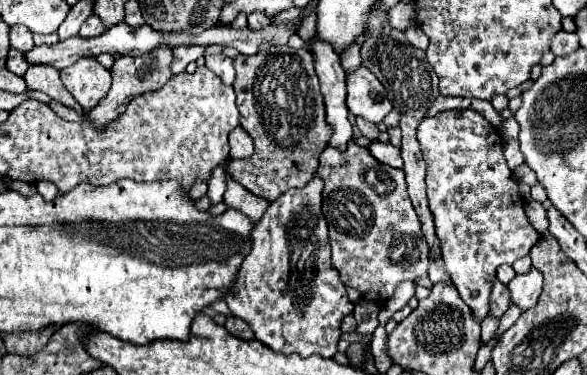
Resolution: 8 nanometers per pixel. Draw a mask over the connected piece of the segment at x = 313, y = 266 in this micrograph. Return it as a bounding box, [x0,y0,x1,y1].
[224,175,354,359]

